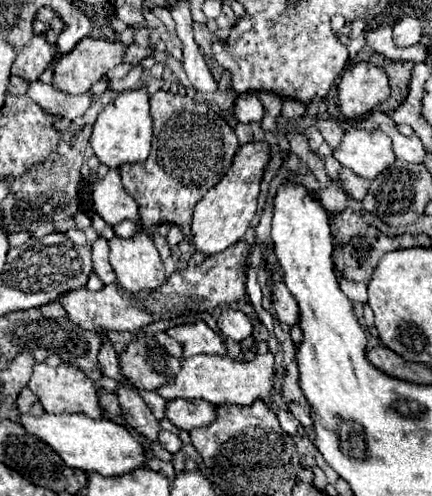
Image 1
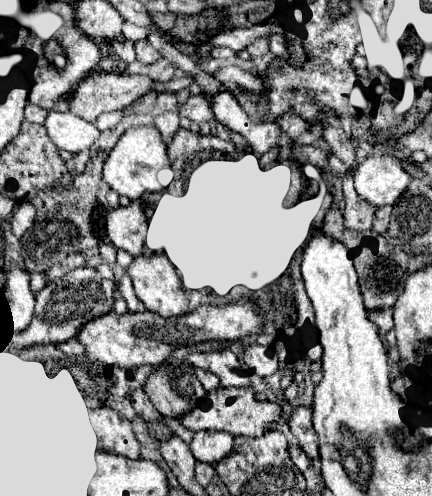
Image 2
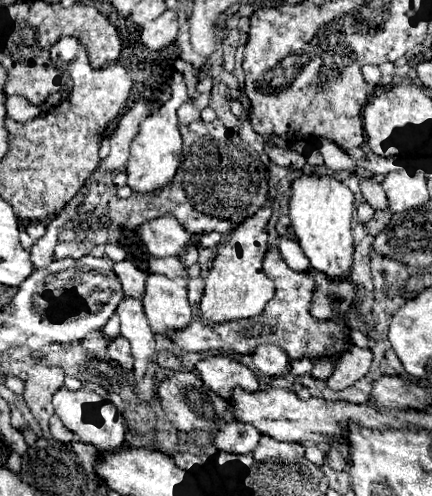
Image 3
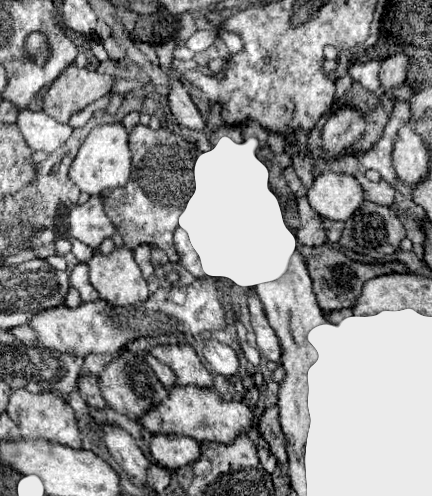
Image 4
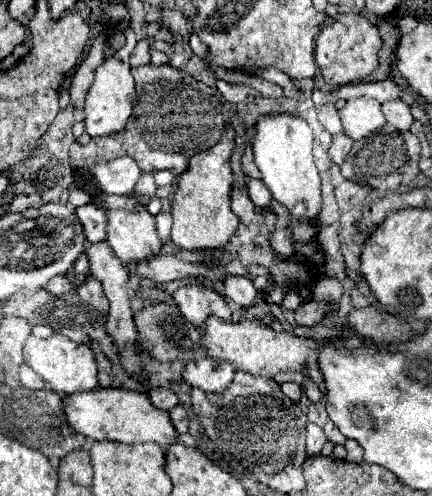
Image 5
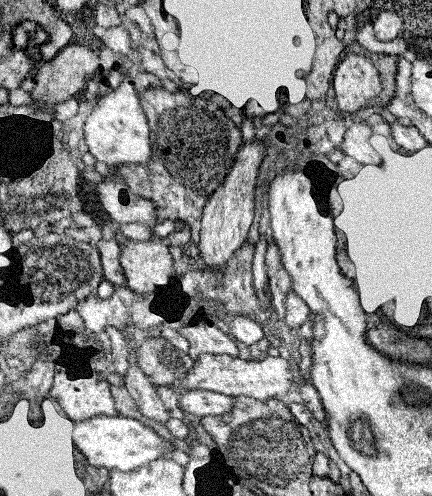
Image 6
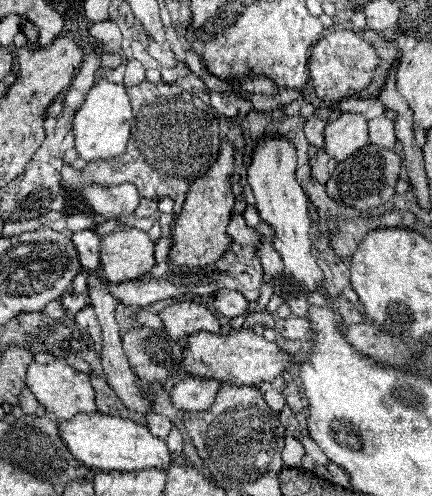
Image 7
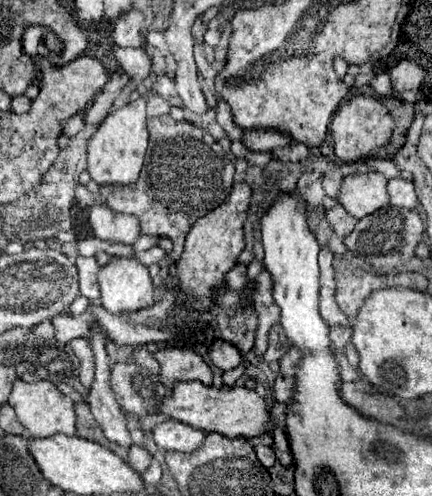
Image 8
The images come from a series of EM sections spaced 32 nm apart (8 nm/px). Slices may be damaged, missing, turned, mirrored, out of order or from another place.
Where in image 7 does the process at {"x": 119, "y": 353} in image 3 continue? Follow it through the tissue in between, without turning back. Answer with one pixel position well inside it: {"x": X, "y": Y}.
{"x": 87, "y": 318}

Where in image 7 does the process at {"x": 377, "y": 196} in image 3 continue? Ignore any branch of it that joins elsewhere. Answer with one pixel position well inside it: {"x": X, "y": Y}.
{"x": 313, "y": 127}

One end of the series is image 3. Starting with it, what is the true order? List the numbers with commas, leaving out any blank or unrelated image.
3, 5, 7, 8, 6, 1, 4, 2

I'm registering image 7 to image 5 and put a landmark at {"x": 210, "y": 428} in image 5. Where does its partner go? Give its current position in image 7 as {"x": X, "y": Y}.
{"x": 201, "y": 446}

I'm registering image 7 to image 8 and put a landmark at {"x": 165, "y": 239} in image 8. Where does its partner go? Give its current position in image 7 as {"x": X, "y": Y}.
{"x": 163, "y": 202}

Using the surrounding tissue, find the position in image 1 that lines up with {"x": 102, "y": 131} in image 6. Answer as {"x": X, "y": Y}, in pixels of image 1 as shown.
{"x": 110, "y": 131}

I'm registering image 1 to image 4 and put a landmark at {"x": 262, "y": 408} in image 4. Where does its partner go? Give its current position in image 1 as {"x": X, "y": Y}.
{"x": 278, "y": 370}

